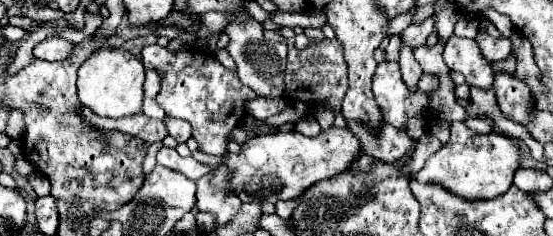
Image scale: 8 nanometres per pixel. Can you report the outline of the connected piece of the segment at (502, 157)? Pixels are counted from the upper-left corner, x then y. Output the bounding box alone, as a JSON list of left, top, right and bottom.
[411,121,519,199]

